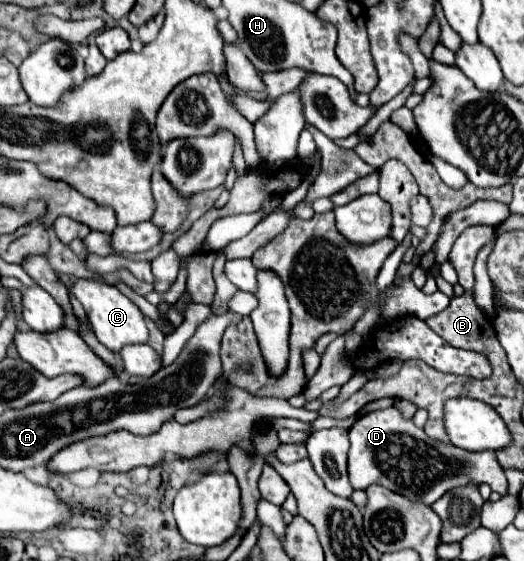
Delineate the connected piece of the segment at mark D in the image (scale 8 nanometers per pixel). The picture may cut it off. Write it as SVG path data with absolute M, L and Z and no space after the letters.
M395 407L373 411L355 421L349 429L349 479L353 489L367 489L369 485L381 485L395 493L401 493L409 501L433 505L447 491L465 485L487 483L493 491L505 495L499 489L499 461L493 451L469 453L455 445L433 441L423 429L415 427L411 419L405 419Z

